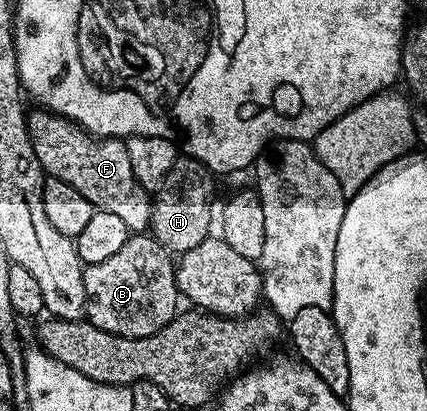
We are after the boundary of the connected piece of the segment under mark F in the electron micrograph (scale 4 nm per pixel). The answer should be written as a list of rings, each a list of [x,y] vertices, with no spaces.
[[[36,109],[28,115],[27,128],[30,132],[31,142],[34,143],[34,155],[37,156],[44,173],[48,177],[65,181],[80,192],[81,196],[89,200],[95,209],[110,212],[124,221],[128,231],[144,233],[151,223],[152,197],[146,185],[139,182],[129,158],[128,148],[122,139],[105,138],[95,139],[86,129],[76,122],[59,115],[51,115],[44,109]]]

